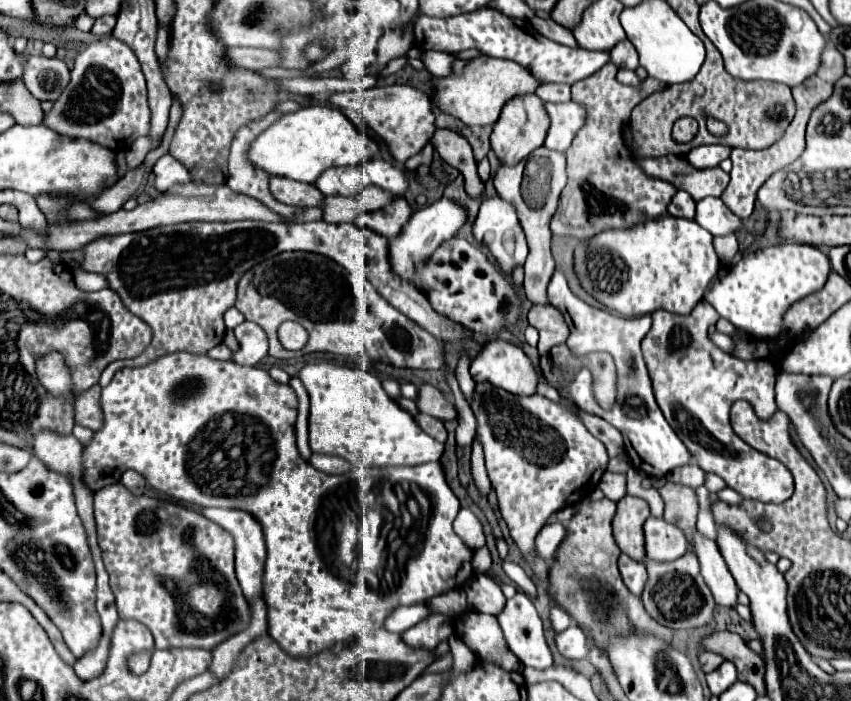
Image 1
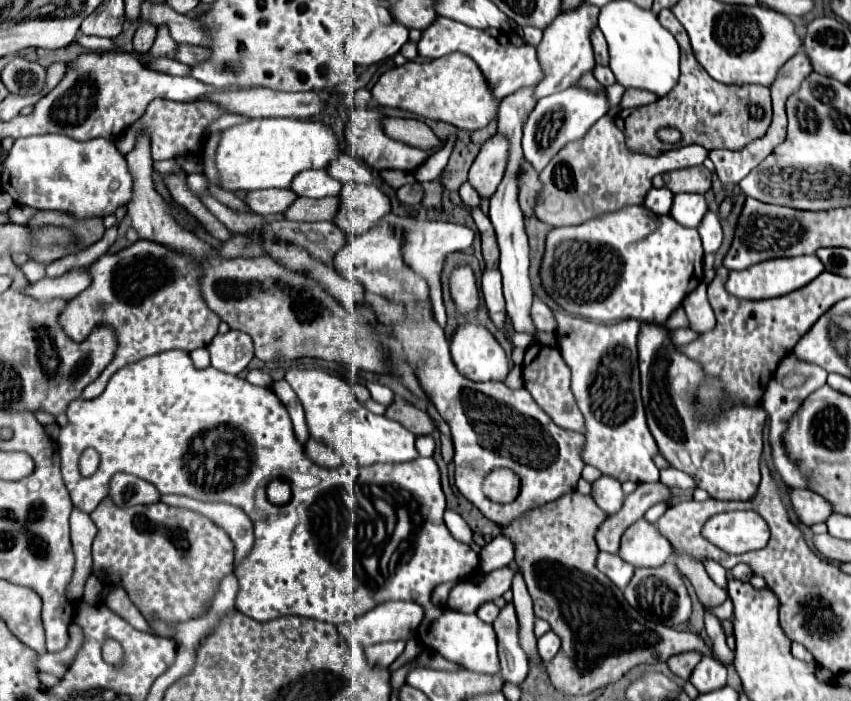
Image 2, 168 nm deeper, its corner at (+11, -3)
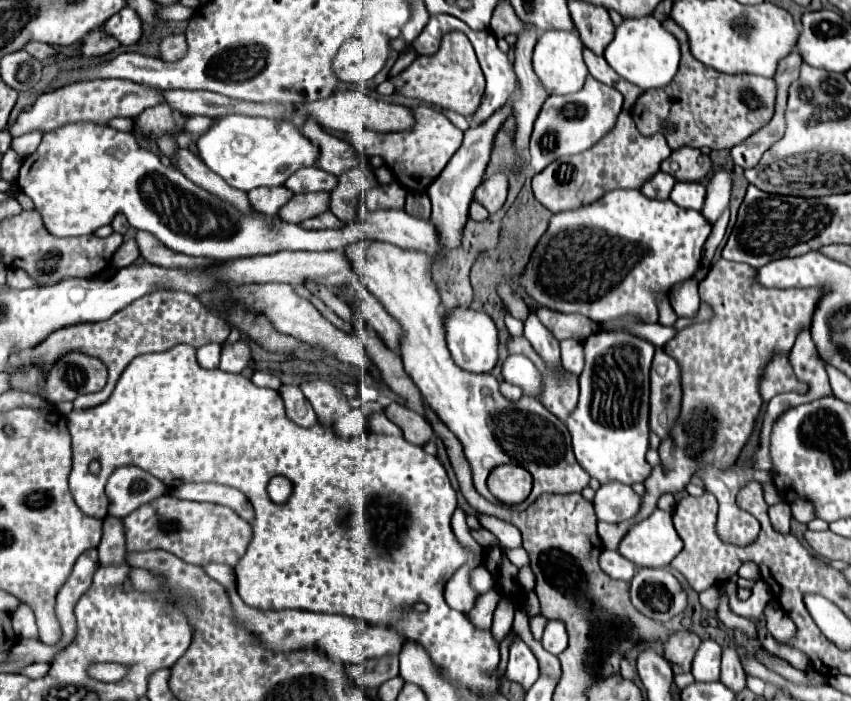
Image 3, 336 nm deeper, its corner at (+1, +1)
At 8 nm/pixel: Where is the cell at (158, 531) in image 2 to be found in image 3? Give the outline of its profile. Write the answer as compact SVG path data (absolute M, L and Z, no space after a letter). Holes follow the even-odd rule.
M170 494L136 508L132 514L124 518L124 528L126 528L126 548L130 552L160 548L196 566L204 566L210 562L236 566L238 558L242 558L250 542L250 524L242 520L234 510L220 504L178 500Z

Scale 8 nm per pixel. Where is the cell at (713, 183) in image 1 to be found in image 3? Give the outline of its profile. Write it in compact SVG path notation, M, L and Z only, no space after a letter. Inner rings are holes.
M682 146L674 150L662 164L662 172L668 172L680 182L702 182L712 170L712 162L706 154L702 154L698 148Z

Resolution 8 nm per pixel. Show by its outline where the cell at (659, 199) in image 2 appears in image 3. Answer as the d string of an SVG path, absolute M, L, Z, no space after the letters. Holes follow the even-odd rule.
M656 172L654 178L650 178L646 184L642 184L640 192L648 198L656 198L656 200L666 200L670 196L670 190L674 188L676 180L666 174L666 172Z

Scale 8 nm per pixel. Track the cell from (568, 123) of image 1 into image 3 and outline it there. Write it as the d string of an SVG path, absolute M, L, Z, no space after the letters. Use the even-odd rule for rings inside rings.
M592 76L586 78L584 88L576 94L550 96L544 102L544 106L534 122L534 132L530 138L532 170L538 174L550 162L554 162L566 154L578 154L578 152L592 148L602 136L606 136L614 128L620 110L622 110L622 94L616 88L602 84ZM552 136L554 136L556 144L552 144Z

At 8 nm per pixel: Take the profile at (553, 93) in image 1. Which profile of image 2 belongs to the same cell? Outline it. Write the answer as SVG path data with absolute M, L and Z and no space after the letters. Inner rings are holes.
M584 2L580 8L570 10L570 12L562 12L546 30L544 30L544 38L538 44L538 54L540 54L540 62L544 62L544 66L548 66L548 78L544 78L544 82L540 82L534 88L534 98L544 98L550 96L554 92L566 90L570 88L584 72L594 68L594 48L590 42L590 34L592 30L598 26L598 14L600 8L592 6L588 2Z

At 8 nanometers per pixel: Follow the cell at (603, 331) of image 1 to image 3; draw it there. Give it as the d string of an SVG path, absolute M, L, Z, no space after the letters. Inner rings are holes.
M598 332L584 342L586 366L580 374L580 400L576 410L568 416L566 428L572 436L572 448L578 464L596 478L600 484L622 482L632 486L634 482L644 482L650 476L652 466L646 462L648 450L648 394L650 394L650 364L654 356L654 346L634 338L626 332Z

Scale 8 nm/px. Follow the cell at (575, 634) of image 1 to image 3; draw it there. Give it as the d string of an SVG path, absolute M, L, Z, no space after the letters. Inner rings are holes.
M548 620L540 642L542 642L544 650L548 650L548 652L552 652L556 656L562 650L566 650L566 646L568 646L568 634L566 634L564 622L562 620Z

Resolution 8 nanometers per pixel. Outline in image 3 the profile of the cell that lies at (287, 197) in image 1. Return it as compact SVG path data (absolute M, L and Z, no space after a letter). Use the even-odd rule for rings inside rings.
M284 186L278 188L254 188L248 192L248 200L254 206L254 210L264 214L276 214L278 208L282 208L290 200L292 192Z

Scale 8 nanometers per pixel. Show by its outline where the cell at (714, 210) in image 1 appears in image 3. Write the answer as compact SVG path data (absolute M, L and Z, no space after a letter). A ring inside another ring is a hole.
M676 182L670 200L682 208L692 208L700 210L702 208L702 198L706 196L706 188L700 182Z

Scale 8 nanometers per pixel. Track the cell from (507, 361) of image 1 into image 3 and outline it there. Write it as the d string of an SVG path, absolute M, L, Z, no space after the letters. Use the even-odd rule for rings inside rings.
M454 308L444 320L446 346L454 362L468 372L490 372L498 362L498 330L486 312L472 308Z

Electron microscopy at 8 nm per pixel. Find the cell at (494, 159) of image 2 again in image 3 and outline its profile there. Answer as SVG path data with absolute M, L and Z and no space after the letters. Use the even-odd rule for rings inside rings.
M494 174L494 176L486 178L482 186L478 186L478 190L474 194L474 200L478 204L482 204L490 214L494 214L496 210L500 210L504 206L506 194L508 194L506 174Z

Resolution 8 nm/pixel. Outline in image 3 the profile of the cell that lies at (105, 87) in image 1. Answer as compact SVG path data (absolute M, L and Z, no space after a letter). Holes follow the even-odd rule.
M88 80L88 82L76 82L70 86L64 86L62 90L46 92L42 94L32 110L22 112L18 120L10 126L12 136L22 136L30 130L44 130L50 132L58 126L70 124L70 122L96 122L96 124L108 124L110 118L114 116L126 116L126 118L136 118L142 114L142 110L160 104L158 98L160 90L146 88L142 84L130 82L130 80Z

